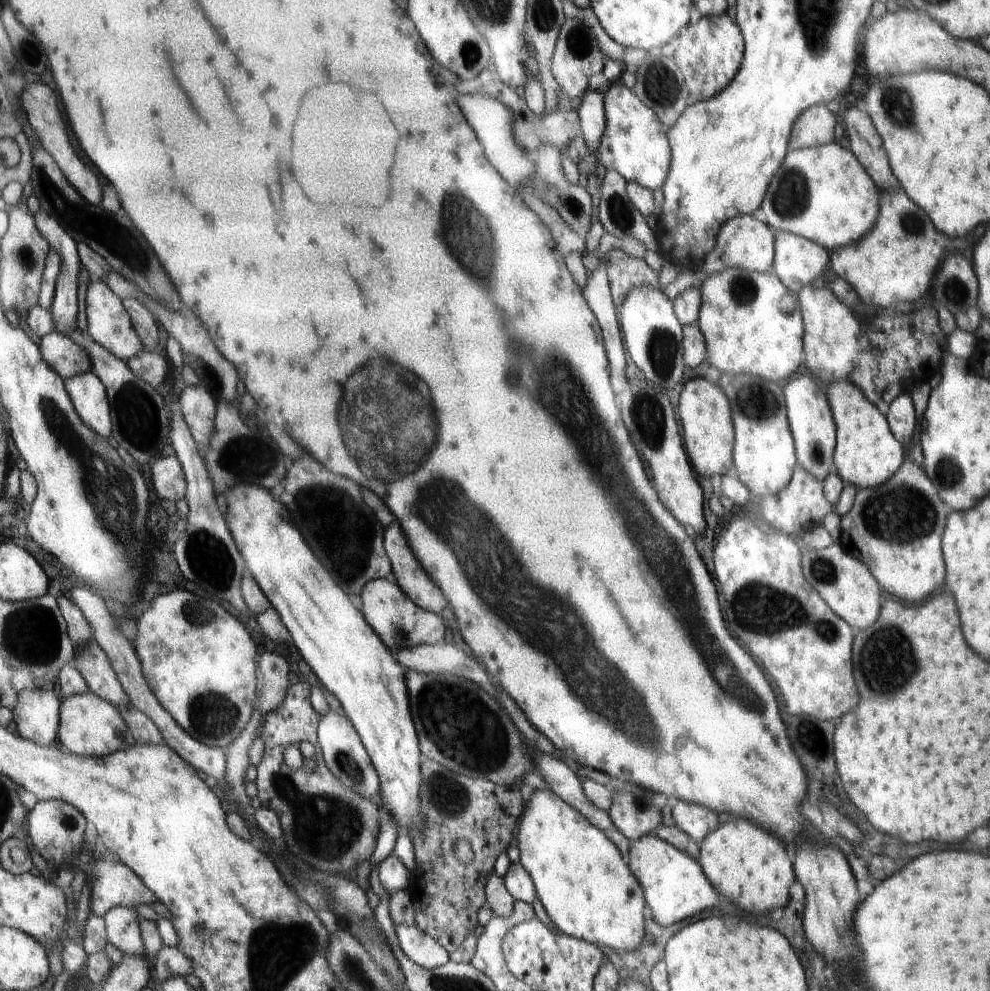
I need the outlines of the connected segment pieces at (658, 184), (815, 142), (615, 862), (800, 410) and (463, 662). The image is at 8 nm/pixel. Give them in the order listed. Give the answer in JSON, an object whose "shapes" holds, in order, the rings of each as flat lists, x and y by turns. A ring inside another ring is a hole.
{"shapes":[[[621,80,612,83,603,94,606,123,605,134,601,145,596,152,586,153,582,156,577,168,580,172,579,183,585,187,588,174,595,173,598,168,614,170,627,182,640,183,642,187,650,191,662,190,664,180,668,180,669,170,672,164,672,148,668,146,666,134,660,126,658,116,640,101]],[[826,105,813,106,814,110,806,110,802,118,798,118,798,126,794,126,794,150,816,148,829,145,834,140,836,118,828,112]],[[547,787,525,793,525,810,516,827,520,865,529,873,544,910,562,933,622,954,634,952,644,940,645,890,620,855,618,846]],[[804,372,790,378,784,390,786,411,790,410,790,426,794,426,793,438,798,438,797,464,823,482,833,470,832,452,836,442,836,425,827,394,818,388,818,384,810,376,804,376]],[[422,644,414,647,402,647,395,650,397,662,420,674,454,674,461,679,468,678,482,686,482,690,490,690,494,698,496,688,490,682,487,671,474,658,454,646,454,644]]]}

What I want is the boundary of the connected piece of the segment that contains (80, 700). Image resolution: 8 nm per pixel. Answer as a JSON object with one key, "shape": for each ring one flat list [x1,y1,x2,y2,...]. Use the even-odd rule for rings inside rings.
{"shape":[[93,691,64,699,62,706,60,741,75,754,90,757,106,757,118,753,126,746,125,736,129,724,119,708]]}

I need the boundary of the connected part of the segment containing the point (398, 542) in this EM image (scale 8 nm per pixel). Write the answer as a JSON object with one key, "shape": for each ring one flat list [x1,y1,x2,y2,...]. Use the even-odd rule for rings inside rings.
{"shape":[[392,520,386,528,385,548,393,564,396,581,405,594,417,606,434,614,442,614,446,607,446,598,417,558,417,554,412,554,402,526,396,520]]}

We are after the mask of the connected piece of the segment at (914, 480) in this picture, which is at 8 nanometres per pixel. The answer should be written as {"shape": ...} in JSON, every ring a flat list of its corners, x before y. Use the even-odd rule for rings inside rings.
{"shape":[[906,458,901,469,884,485,858,491,852,510,841,513,842,535,845,543,859,555,862,563,876,576,877,582,891,598,902,598,902,601,915,605,940,590,940,586,944,584,946,568,942,560,940,538,944,532,946,516,949,516,950,512,952,510,940,498,936,485,923,468]]}

